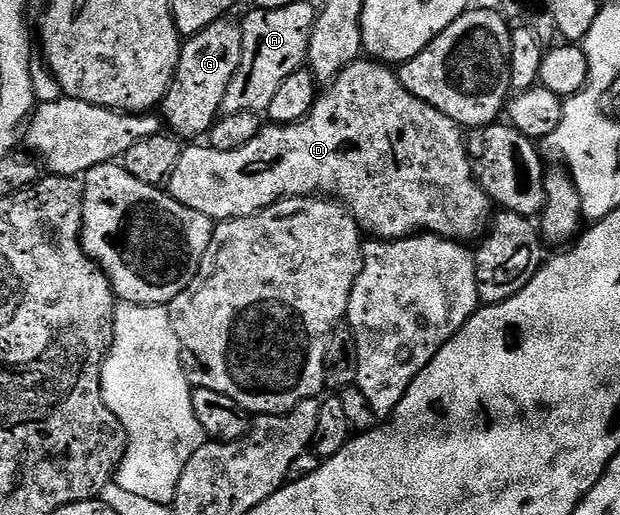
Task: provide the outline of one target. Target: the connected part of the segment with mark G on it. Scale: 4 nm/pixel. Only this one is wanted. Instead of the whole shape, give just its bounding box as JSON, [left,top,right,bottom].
[162,19,242,139]

